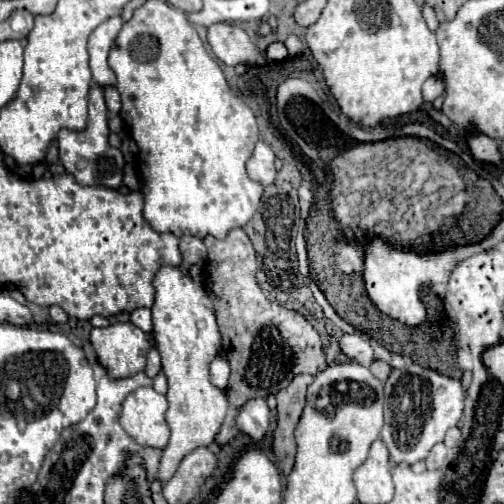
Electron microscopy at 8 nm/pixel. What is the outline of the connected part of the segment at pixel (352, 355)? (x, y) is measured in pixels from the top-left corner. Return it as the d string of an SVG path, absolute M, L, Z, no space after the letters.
M344 334L344 336L340 338L340 348L342 348L342 352L344 352L350 360L354 360L354 362L366 366L366 368L368 368L368 366L372 364L372 360L374 360L374 352L372 352L370 342L364 340L360 334Z

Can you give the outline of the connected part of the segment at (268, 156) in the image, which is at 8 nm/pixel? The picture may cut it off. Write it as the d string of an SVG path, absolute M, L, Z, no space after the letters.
M258 142L252 154L252 160L248 162L248 174L252 180L258 180L260 184L268 186L276 180L276 168L274 168L274 152L266 142Z

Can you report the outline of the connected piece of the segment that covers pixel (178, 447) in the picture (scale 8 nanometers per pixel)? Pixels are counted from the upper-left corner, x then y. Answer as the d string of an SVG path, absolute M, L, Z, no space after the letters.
M162 266L156 272L152 286L156 290L152 306L152 334L162 356L162 372L168 378L166 398L170 406L166 420L172 430L158 470L158 478L164 484L168 478L172 478L186 454L214 442L226 418L228 396L208 380L208 364L218 356L222 344L214 318L214 304L204 286L196 284L176 266Z

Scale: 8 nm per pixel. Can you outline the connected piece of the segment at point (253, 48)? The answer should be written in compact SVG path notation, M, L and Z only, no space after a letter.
M214 24L208 28L208 42L214 56L226 66L246 64L262 66L268 62L266 52L248 36L246 30L232 24Z

